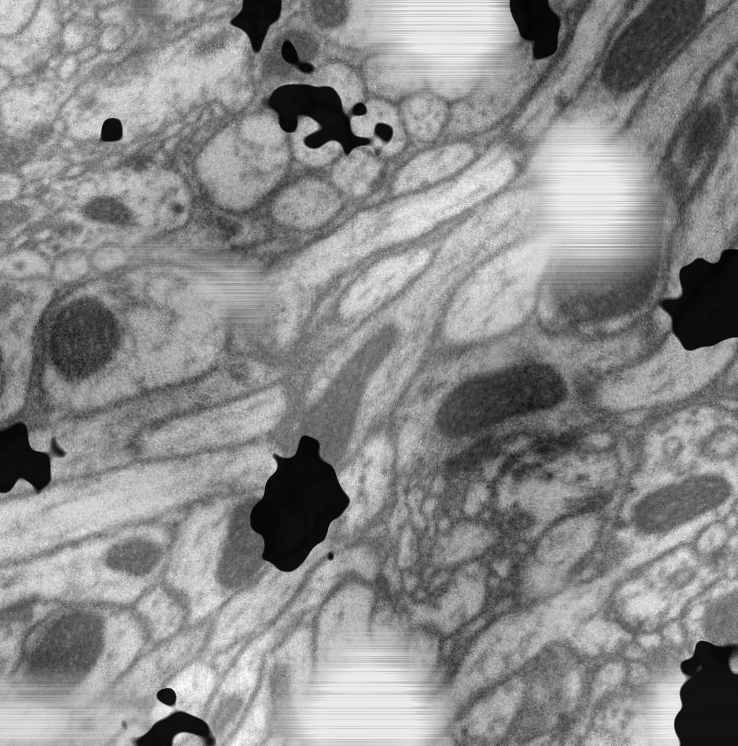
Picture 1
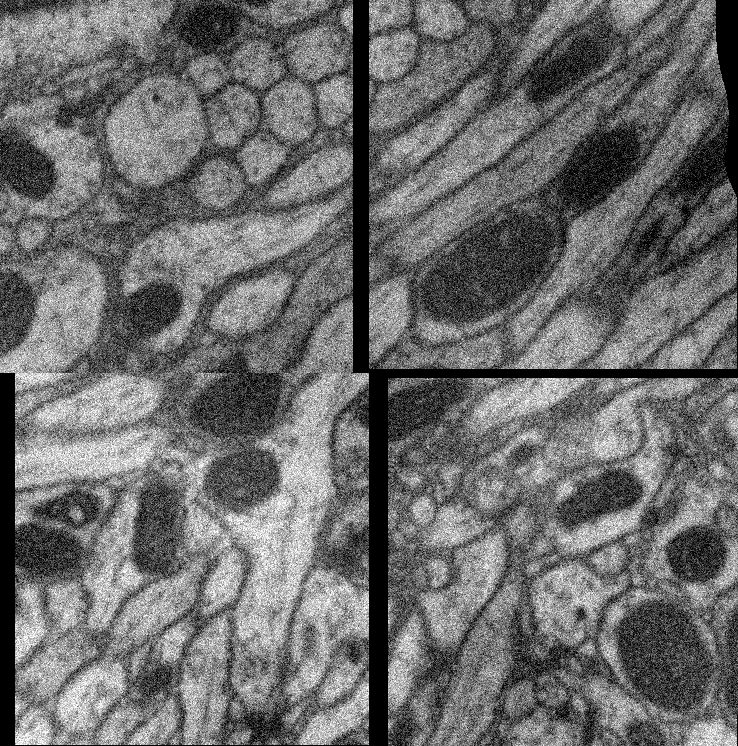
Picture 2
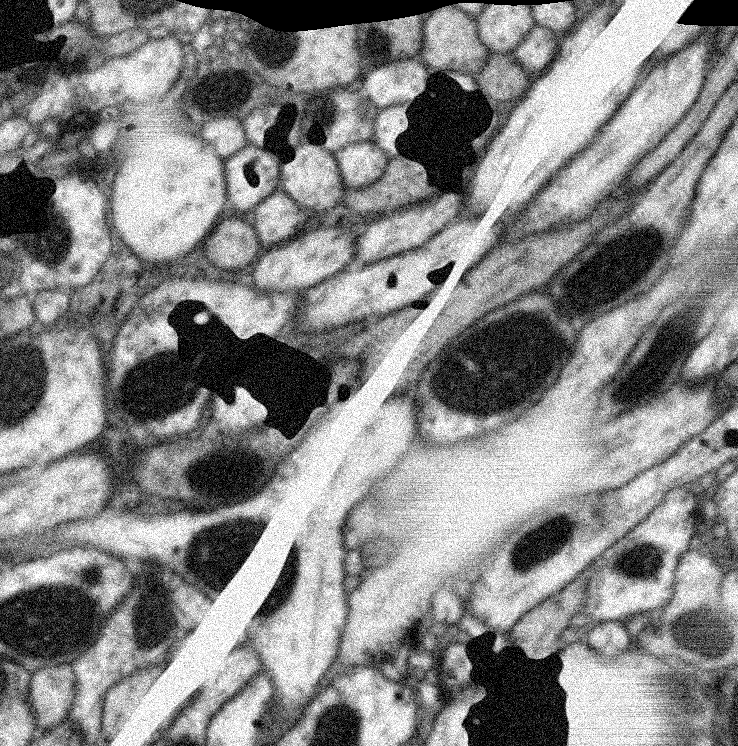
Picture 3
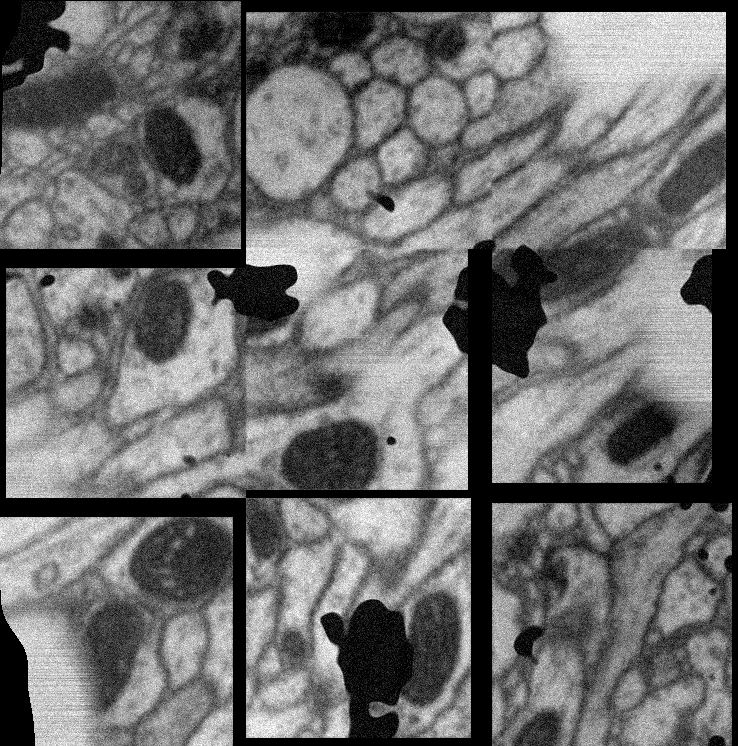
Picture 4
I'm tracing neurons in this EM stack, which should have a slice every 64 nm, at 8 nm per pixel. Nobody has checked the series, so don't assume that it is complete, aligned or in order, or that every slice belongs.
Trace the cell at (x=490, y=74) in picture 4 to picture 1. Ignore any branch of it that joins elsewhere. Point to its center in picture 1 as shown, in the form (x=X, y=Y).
(x=426, y=112)

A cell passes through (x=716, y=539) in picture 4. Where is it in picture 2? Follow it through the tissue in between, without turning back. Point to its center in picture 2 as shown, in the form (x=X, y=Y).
(x=610, y=559)

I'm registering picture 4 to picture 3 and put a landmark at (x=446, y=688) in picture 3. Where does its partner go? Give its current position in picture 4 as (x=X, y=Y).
(x=554, y=594)

